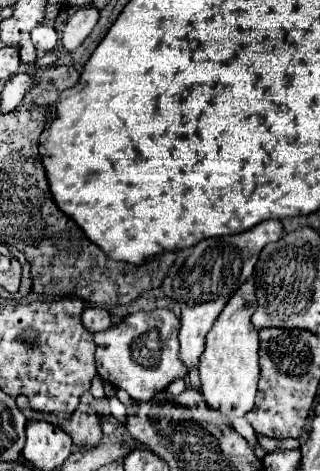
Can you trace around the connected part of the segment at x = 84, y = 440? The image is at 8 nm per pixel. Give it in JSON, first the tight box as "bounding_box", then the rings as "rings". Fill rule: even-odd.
{"bounding_box":[50,410,102,448],"rings":[[[76,410],[68,418],[68,422],[62,420],[62,418],[58,418],[58,416],[54,416],[50,422],[56,424],[56,426],[60,426],[60,428],[64,428],[72,436],[72,440],[74,440],[76,446],[90,448],[90,446],[96,446],[102,440],[102,428],[100,428],[100,416],[98,414],[78,412]]]}

